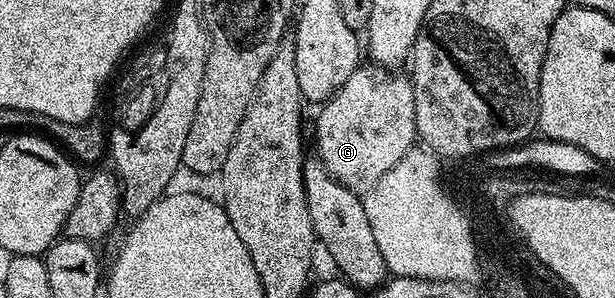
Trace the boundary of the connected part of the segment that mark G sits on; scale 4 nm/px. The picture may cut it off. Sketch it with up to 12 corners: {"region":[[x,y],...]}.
{"region":[[356,68],[316,116],[315,155],[354,193],[417,143],[412,81]]}

